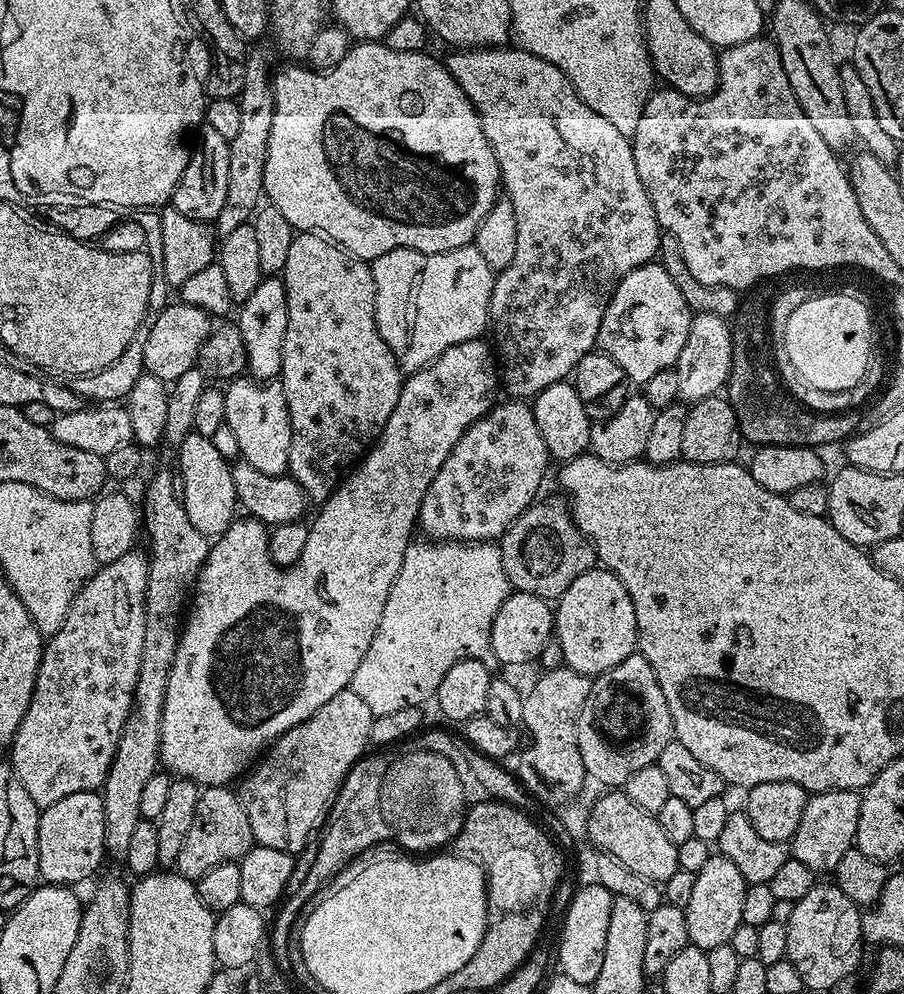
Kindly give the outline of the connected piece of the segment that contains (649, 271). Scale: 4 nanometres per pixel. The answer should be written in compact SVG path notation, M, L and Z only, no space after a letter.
M659 262L643 264L630 270L630 274L622 278L622 282L612 293L612 300L608 303L608 309L602 318L598 341L599 351L614 358L614 362L618 362L622 370L626 370L629 381L633 385L642 386L647 380L654 378L654 374L676 367L678 354L682 354L682 346L686 346L686 334L690 334L690 322L693 315L686 298L682 298L682 290L674 286L674 281L670 279L670 274L666 274L663 266Z

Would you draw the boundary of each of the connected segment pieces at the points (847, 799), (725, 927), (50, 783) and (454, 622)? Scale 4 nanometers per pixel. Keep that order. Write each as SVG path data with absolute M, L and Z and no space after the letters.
M830 790L811 793L790 841L791 859L810 866L818 874L835 873L838 862L853 848L858 830L858 814L862 810L861 793L850 790Z
M709 855L706 866L696 872L690 902L684 907L688 939L694 946L707 950L732 943L734 930L742 924L742 901L746 898L748 886L730 858Z
M133 550L122 554L122 558L114 558L114 562L99 565L80 587L62 626L47 637L42 662L36 671L32 701L10 745L11 766L22 786L26 786L26 794L42 810L69 794L94 792L104 787L124 724L132 715L136 683L144 661L147 581L148 557L143 551Z
M423 542L424 544L409 543L404 561L402 562L402 570L398 570L398 578L394 582L394 586L390 590L390 594L386 598L386 606L382 610L382 622L378 622L378 630L374 634L374 642L370 642L370 650L366 650L366 654L362 658L362 662L358 662L358 670L354 670L354 678L350 685L350 690L354 694L358 694L358 698L362 698L362 702L366 702L366 706L370 706L373 717L382 714L391 714L393 710L402 710L402 706L420 706L423 700L431 701L435 697L438 690L438 682L442 682L442 678L446 674L446 670L450 670L450 666L454 666L454 662L459 660L482 660L487 661L492 651L492 643L490 642L490 630L494 626L494 614L498 614L498 606L502 606L502 602L506 602L510 591L510 585L506 578L506 570L502 566L502 554L500 553L500 545L496 542Z

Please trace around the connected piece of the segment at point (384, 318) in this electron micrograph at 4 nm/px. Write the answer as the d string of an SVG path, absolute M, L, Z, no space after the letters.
M476 247L438 254L399 248L371 261L370 267L376 287L376 325L405 373L434 363L458 342L485 335L494 273Z

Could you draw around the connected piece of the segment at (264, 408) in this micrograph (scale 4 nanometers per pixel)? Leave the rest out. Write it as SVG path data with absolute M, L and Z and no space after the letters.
M237 378L223 389L223 394L226 398L224 423L237 435L240 456L254 470L262 470L262 474L285 475L290 462L292 427L283 383Z

